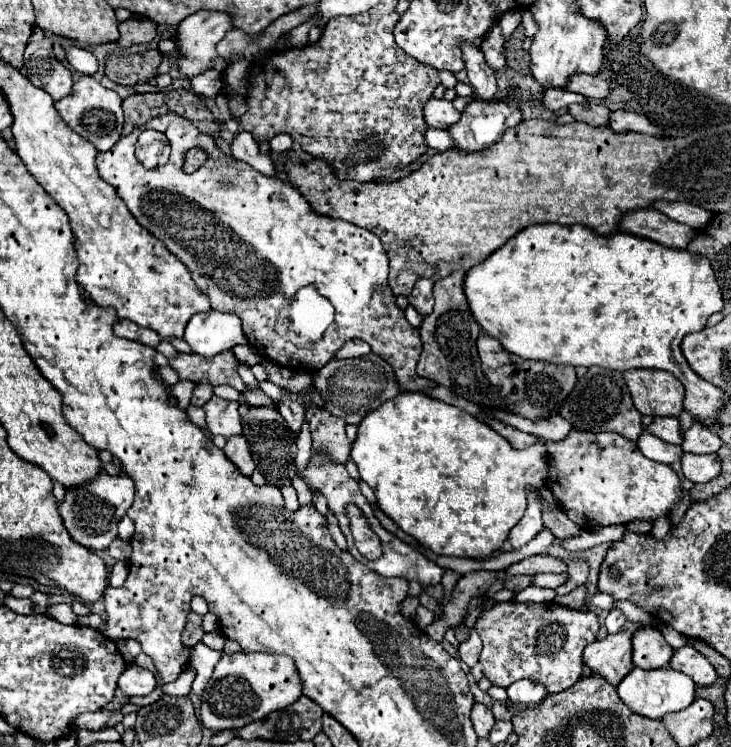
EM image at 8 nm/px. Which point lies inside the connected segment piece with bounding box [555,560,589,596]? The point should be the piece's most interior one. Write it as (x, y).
(578, 571)

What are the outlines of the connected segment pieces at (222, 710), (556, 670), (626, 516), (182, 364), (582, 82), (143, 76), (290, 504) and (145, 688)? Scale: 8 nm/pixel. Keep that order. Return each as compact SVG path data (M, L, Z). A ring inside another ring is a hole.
M265 652L223 654L215 666L209 684L203 690L201 722L209 730L229 730L261 720L263 716L283 710L301 698L303 684L291 656Z
M497 602L495 606L491 606L489 610L485 610L477 624L475 624L477 634L483 640L483 650L479 656L479 662L483 664L483 672L485 678L489 678L493 682L493 686L511 686L513 682L521 680L521 678L529 678L533 682L543 684L549 694L557 694L563 692L567 688L571 688L581 672L583 672L583 662L581 662L581 654L585 650L587 644L597 640L597 632L599 632L599 620L595 616L595 612L581 612L581 610L571 610L567 606L561 606L557 602L543 602L543 604L535 604L535 602Z
M571 430L571 436L563 442L547 442L549 452L549 472L547 488L553 492L559 508L583 530L611 524L629 524L631 520L657 520L673 510L681 500L681 480L675 470L667 464L653 462L641 454L635 442L615 434L615 432L583 432Z
M223 352L213 358L203 358L199 354L177 354L169 360L169 366L177 372L179 380L209 382L211 386L227 384L239 392L245 388L243 380L235 372L237 358L233 352Z
M575 76L575 80L571 80L571 84L567 86L567 90L583 94L589 100L603 100L609 96L609 84L605 80L601 80L599 76Z
M149 50L145 54L135 56L109 56L105 64L105 76L121 86L135 86L139 82L147 82L157 74L157 66L161 62L161 54L157 50Z
M283 486L283 488L281 488L281 494L283 494L283 500L285 500L285 508L291 510L291 512L295 512L295 510L299 508L299 502L297 502L297 494L295 494L295 490L291 490L289 486Z
M129 664L119 676L119 688L127 696L147 696L155 690L155 676L145 668Z

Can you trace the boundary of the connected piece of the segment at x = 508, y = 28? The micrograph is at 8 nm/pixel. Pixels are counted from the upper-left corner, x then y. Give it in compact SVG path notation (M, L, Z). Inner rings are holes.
M516 10L511 12L506 12L504 15L499 18L499 26L501 26L502 34L507 38L511 36L515 31L515 28L521 24L522 11Z

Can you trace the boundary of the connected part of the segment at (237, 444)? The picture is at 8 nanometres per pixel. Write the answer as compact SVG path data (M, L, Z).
M233 436L233 438L229 438L227 444L225 444L225 448L223 448L223 452L239 468L239 472L243 476L249 478L253 474L255 464L253 464L253 458L251 458L251 452L249 452L245 436Z

